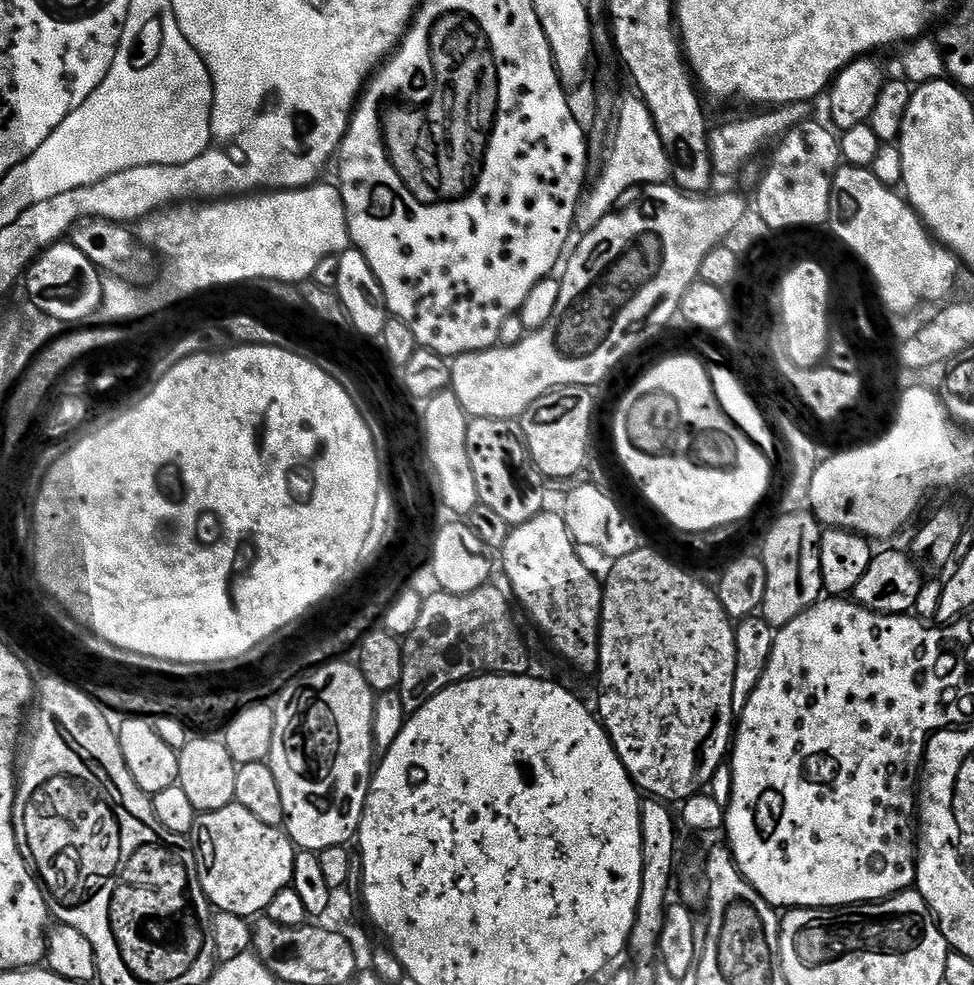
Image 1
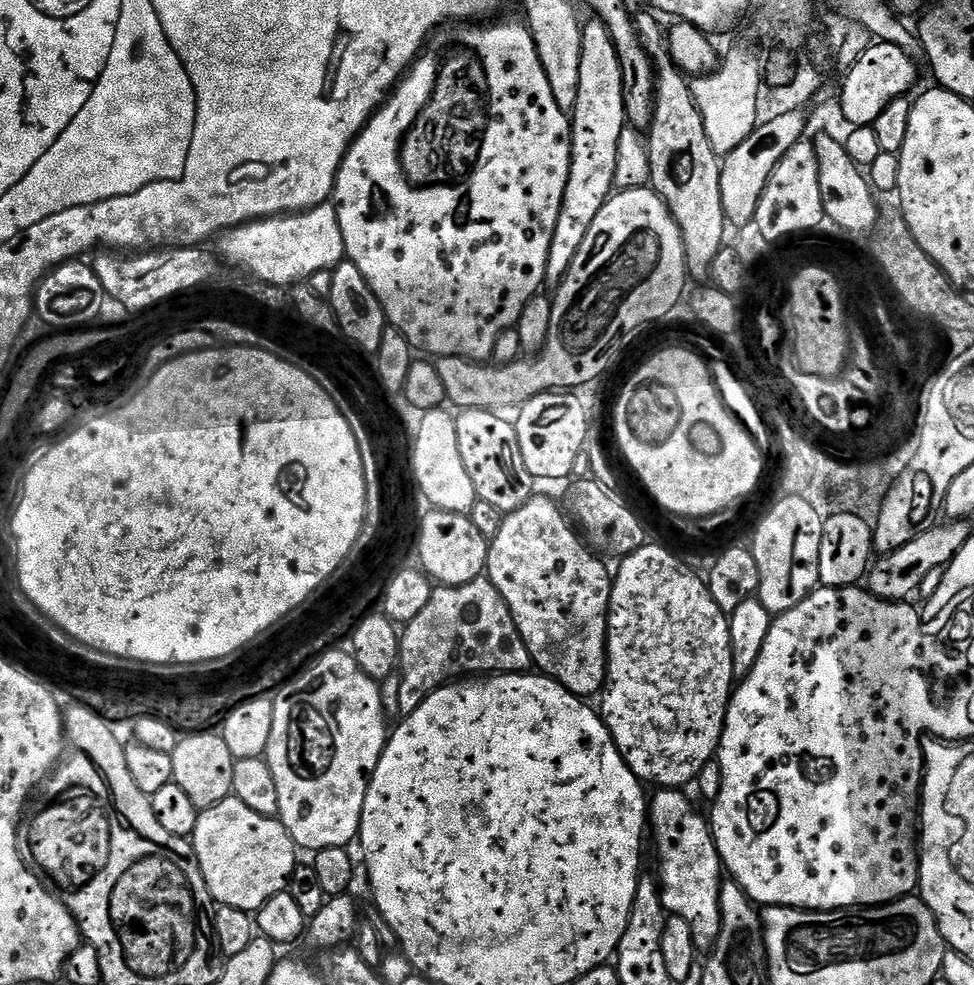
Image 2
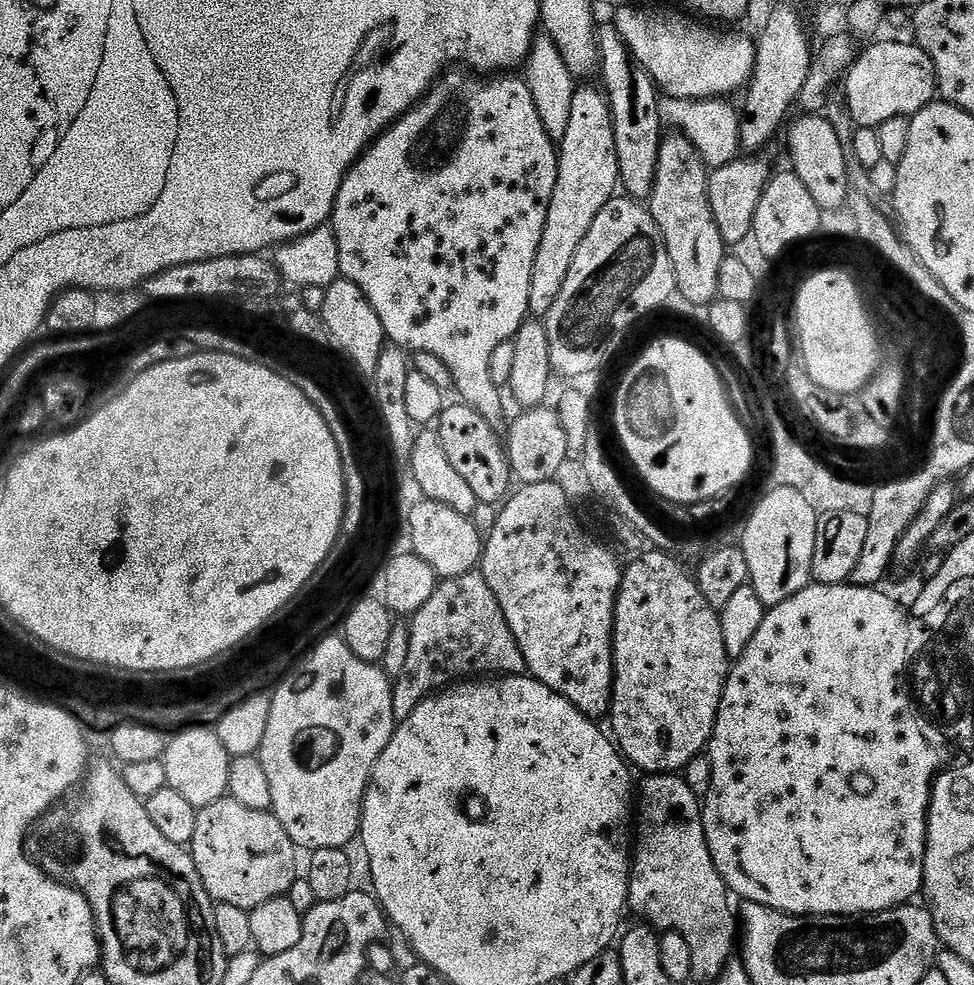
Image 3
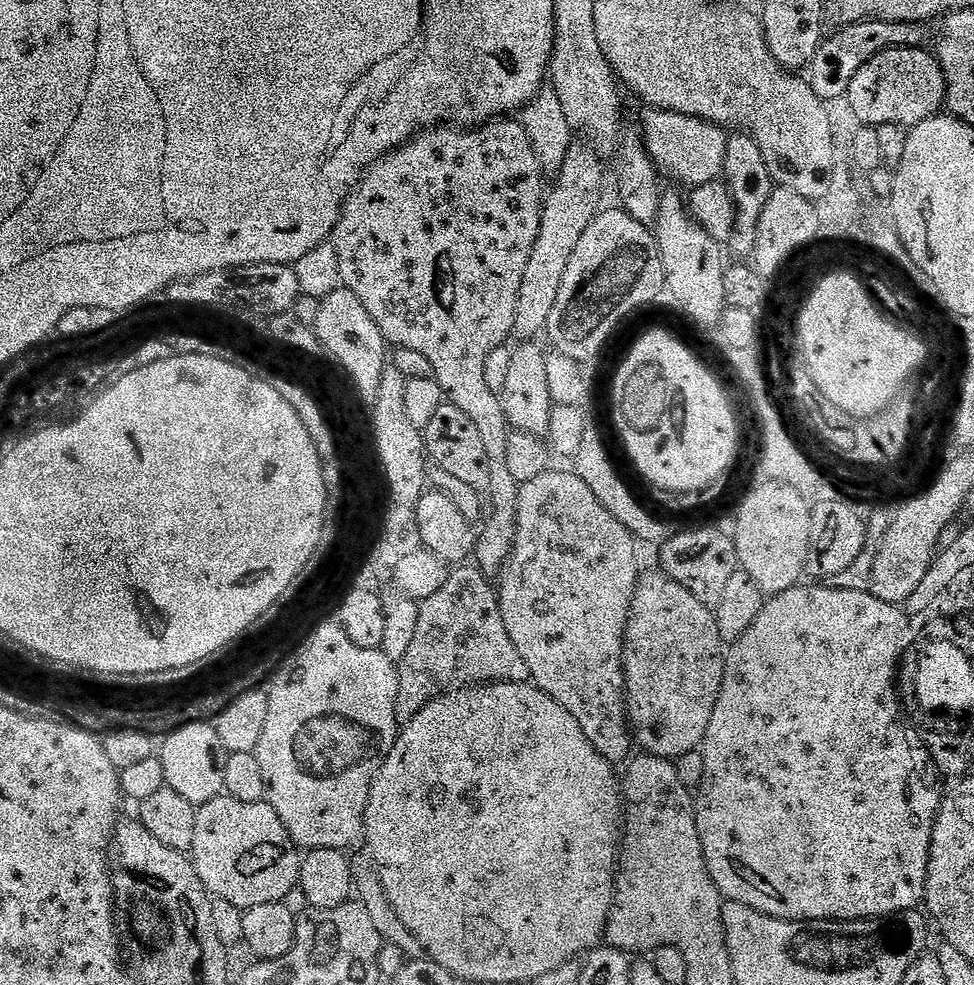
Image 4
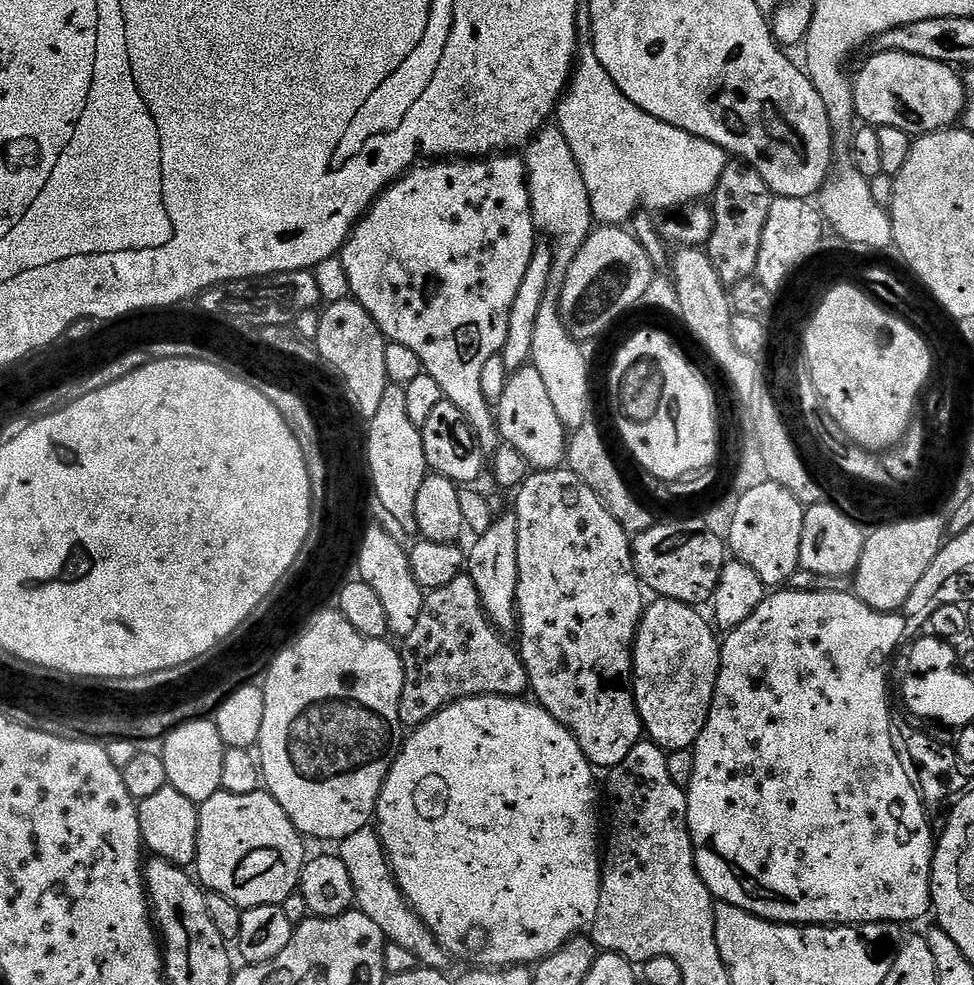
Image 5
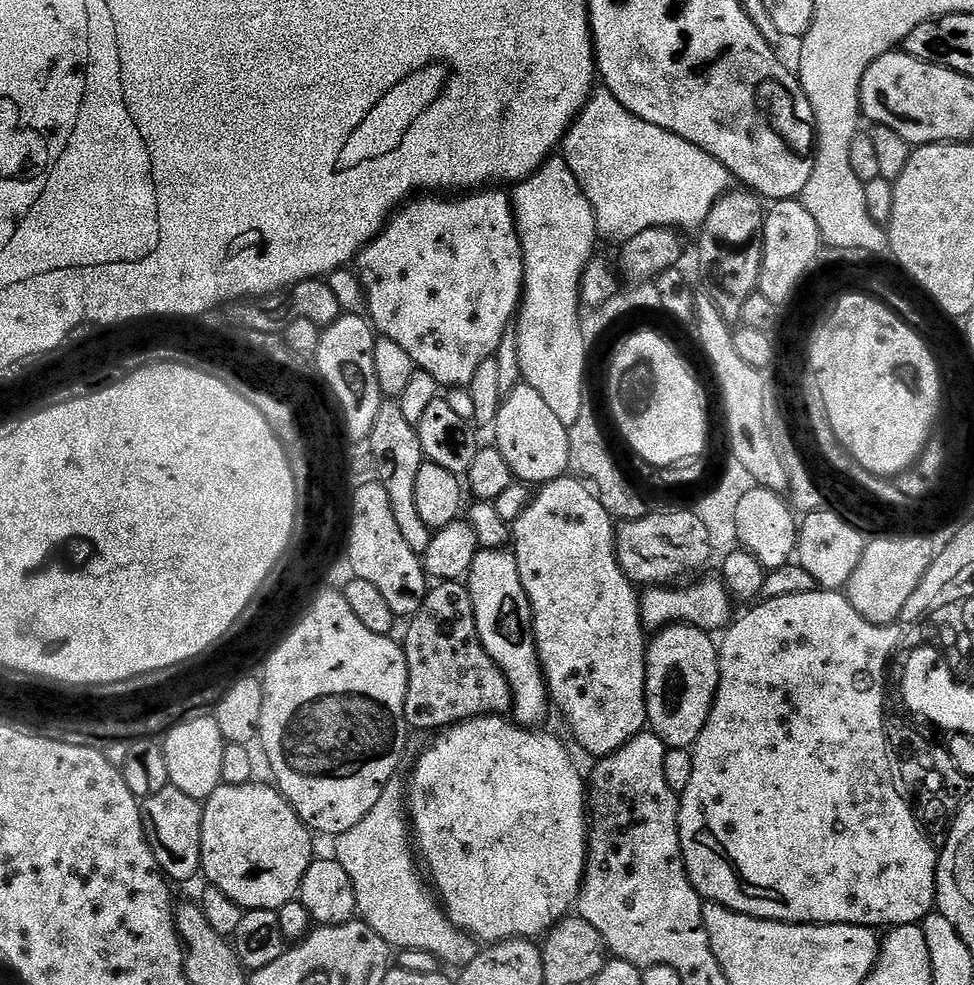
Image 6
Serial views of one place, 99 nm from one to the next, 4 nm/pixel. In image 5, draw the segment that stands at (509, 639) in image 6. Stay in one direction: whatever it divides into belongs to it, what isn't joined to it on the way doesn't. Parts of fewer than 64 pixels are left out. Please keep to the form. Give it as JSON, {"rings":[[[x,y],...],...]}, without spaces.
{"rings":[[[508,510],[495,517],[490,530],[471,542],[472,549],[469,547],[466,552],[466,575],[474,582],[474,586],[478,586],[478,598],[497,632],[515,633],[518,628],[518,522],[515,511]]]}

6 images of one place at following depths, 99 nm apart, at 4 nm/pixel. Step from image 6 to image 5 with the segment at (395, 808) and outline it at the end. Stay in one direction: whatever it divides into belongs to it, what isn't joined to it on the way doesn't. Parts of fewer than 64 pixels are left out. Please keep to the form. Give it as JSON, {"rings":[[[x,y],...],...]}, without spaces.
{"rings":[[[371,827],[363,828],[339,841],[338,848],[340,860],[346,862],[346,870],[350,870],[350,882],[356,884],[355,907],[378,925],[387,943],[404,944],[406,950],[410,950],[410,954],[414,954],[416,961],[425,968],[447,969],[450,963],[448,951],[409,908],[408,901],[392,879],[392,869],[388,867],[388,858],[384,854],[379,835]]]}

